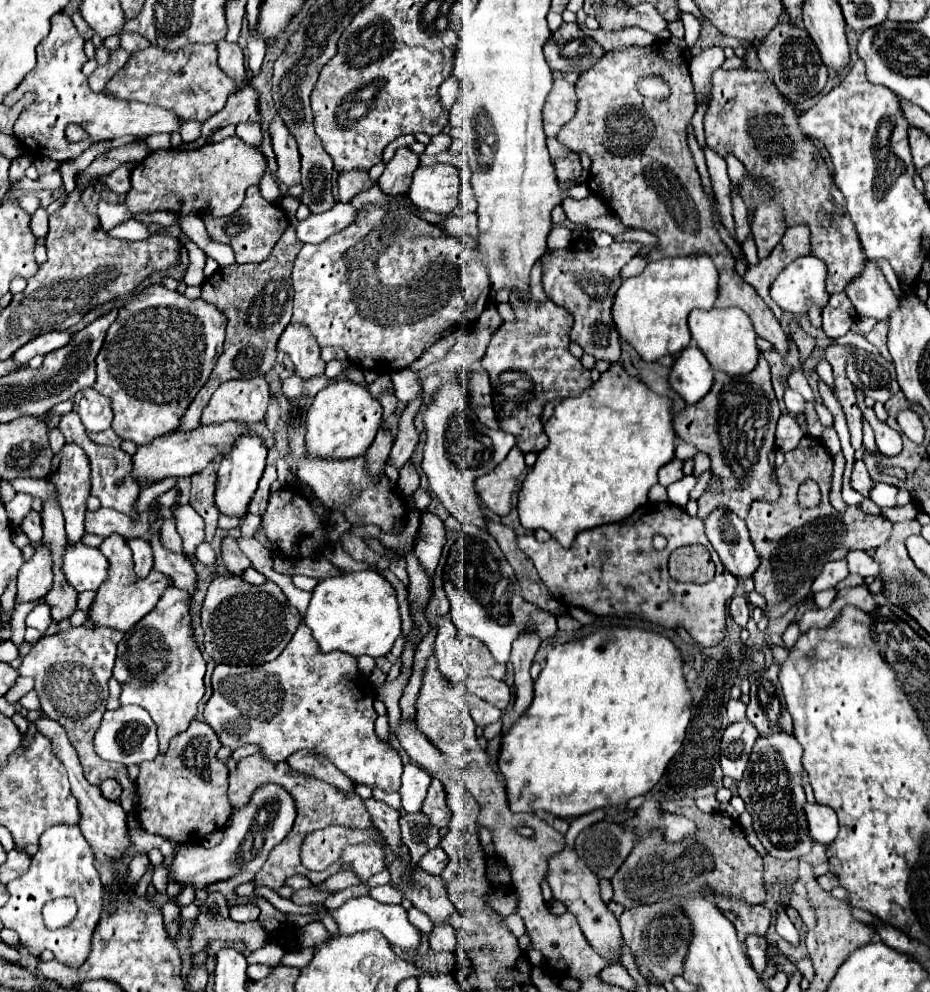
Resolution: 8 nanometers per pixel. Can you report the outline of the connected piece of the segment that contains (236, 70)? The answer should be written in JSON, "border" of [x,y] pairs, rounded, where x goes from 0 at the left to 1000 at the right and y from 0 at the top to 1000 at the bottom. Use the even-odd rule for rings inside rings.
{"border":[[[238,40],[233,42],[233,54],[235,54],[235,67],[251,79],[259,81],[266,85],[266,75],[263,75],[263,63],[261,63],[261,52],[255,44]]]}

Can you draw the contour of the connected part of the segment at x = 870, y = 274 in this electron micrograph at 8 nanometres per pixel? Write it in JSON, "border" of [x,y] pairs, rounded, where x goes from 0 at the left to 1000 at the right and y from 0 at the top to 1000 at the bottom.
{"border":[[[930,262],[930,274],[911,286],[909,296],[917,304],[924,319],[954,323],[965,310],[965,298],[956,290],[949,274],[937,262]]]}

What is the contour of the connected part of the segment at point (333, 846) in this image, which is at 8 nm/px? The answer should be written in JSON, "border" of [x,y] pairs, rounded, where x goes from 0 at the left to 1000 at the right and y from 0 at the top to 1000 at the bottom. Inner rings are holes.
{"border":[[[354,833],[347,837],[341,837],[331,841],[324,851],[324,871],[334,877],[349,877],[356,869],[365,867],[367,857],[375,851],[388,851],[395,847],[408,847],[412,845],[405,841],[405,837],[373,837],[369,833]]]}

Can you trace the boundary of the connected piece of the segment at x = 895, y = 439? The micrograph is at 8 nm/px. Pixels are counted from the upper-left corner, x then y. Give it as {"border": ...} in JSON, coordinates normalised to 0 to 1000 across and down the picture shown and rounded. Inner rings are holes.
{"border":[[[918,389],[919,397],[922,400],[922,408],[926,413],[928,420],[934,423],[934,427],[941,433],[941,444],[943,444],[943,452],[952,458],[952,460],[965,460],[969,456],[969,440],[967,435],[958,433],[954,427],[949,427],[943,421],[939,411],[930,408],[930,397],[926,391]]]}

